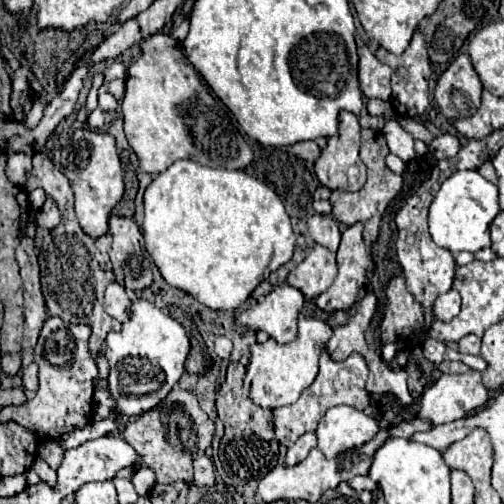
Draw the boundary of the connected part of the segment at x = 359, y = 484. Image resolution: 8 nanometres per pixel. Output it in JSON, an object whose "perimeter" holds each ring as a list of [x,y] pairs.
{"perimeter":[[[368,475],[362,476],[356,476],[350,486],[356,491],[356,492],[362,492],[364,490],[369,491],[375,491],[377,489],[377,485],[375,482],[371,480],[371,478]]]}

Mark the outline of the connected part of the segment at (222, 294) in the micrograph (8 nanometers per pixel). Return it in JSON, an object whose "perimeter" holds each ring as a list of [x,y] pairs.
{"perimeter":[[[177,160],[153,178],[143,202],[145,250],[151,254],[161,276],[211,310],[237,310],[267,278],[267,272],[277,270],[293,256],[295,238],[283,202],[267,184],[243,170],[209,168],[193,160]]]}

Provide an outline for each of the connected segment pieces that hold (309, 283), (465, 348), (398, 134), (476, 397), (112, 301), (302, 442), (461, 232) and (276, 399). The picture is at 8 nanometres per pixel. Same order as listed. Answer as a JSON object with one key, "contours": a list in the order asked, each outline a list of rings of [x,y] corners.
{"contours":[[[[315,244],[309,256],[289,274],[287,284],[299,288],[305,300],[313,300],[317,294],[325,292],[333,284],[335,276],[337,276],[335,254]]],[[[475,334],[465,336],[457,346],[459,346],[459,352],[463,352],[463,354],[475,354],[475,356],[481,356],[481,338],[475,336]]],[[[387,120],[385,128],[383,128],[383,136],[387,140],[387,146],[393,154],[397,154],[403,162],[409,162],[415,158],[415,150],[413,150],[413,136],[409,136],[399,122],[395,120]]],[[[469,370],[465,374],[443,374],[435,384],[425,388],[425,392],[421,396],[421,408],[419,408],[421,412],[417,416],[421,420],[427,420],[433,426],[455,422],[455,420],[467,416],[469,412],[473,412],[475,408],[483,406],[487,402],[487,398],[489,398],[489,388],[483,384],[481,372]]],[[[111,282],[105,290],[105,312],[123,323],[129,319],[129,296],[125,288],[117,282]]],[[[307,432],[307,434],[303,434],[303,436],[289,448],[285,464],[287,464],[287,466],[295,466],[297,462],[305,460],[305,456],[309,454],[309,450],[315,448],[315,446],[317,446],[317,434],[315,434],[315,432]]],[[[467,170],[467,172],[455,172],[449,176],[437,196],[431,202],[429,208],[429,232],[433,236],[433,242],[451,254],[457,254],[461,250],[467,252],[477,252],[481,248],[491,246],[489,238],[489,224],[499,212],[499,202],[497,202],[497,186],[485,180],[477,170]]],[[[299,316],[299,332],[293,342],[279,344],[269,338],[265,342],[255,342],[251,346],[251,364],[249,370],[255,372],[251,380],[251,400],[261,408],[279,408],[297,402],[301,392],[313,384],[319,370],[319,356],[329,342],[333,330],[323,320]]]]}

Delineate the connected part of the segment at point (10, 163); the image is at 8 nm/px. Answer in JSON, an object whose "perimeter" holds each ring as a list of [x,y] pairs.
{"perimeter":[[[9,154],[7,158],[7,174],[9,174],[9,180],[17,186],[25,186],[27,184],[27,178],[29,178],[29,172],[33,168],[31,164],[31,156],[29,154]]]}

